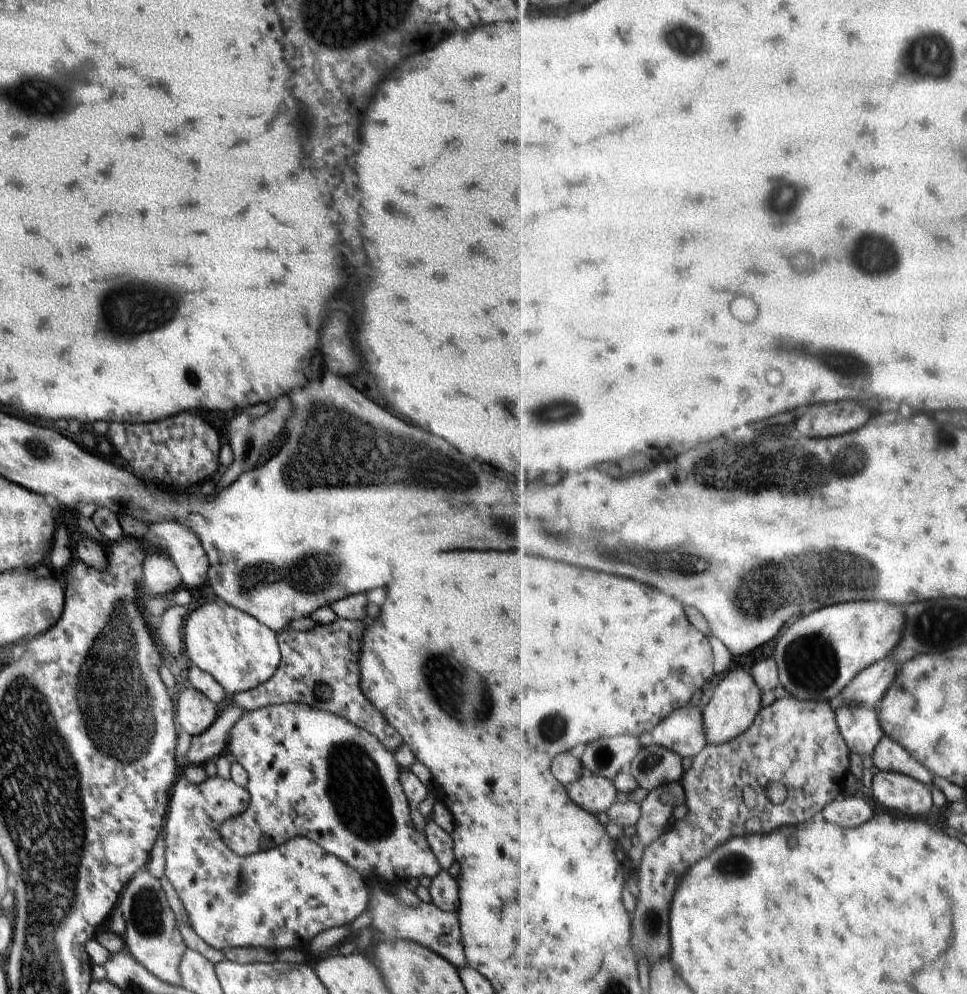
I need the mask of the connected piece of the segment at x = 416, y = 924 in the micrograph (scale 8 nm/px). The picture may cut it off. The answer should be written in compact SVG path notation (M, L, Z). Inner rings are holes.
M369 881L368 914L372 918L372 929L380 930L393 939L409 940L439 954L457 969L467 966L462 946L462 934L457 912L440 910L434 903L422 902L420 906L410 907L401 902L394 894L386 894L383 885L374 885Z

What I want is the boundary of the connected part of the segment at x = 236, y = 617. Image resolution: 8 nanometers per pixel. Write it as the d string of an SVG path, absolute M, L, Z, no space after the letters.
M221 602L204 604L184 618L184 644L193 665L207 672L232 694L241 693L270 680L281 661L277 634L256 618Z

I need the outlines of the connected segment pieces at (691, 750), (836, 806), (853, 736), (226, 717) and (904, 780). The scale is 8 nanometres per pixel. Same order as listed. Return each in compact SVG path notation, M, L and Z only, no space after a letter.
M689 704L676 710L653 730L653 743L662 744L684 758L696 758L708 746L704 707Z
M846 796L843 801L830 803L823 810L825 817L844 828L860 827L876 816L876 808L863 798Z
M842 706L836 709L837 719L842 732L849 742L850 750L862 759L874 756L878 745L886 734L882 726L880 709L864 708L864 706Z
M234 702L228 704L208 730L192 737L190 752L181 760L181 765L204 765L220 756L227 748L232 726L244 716L244 712L246 710L238 708Z
M875 771L873 794L886 808L910 816L928 816L936 806L933 789L928 784L899 772Z

